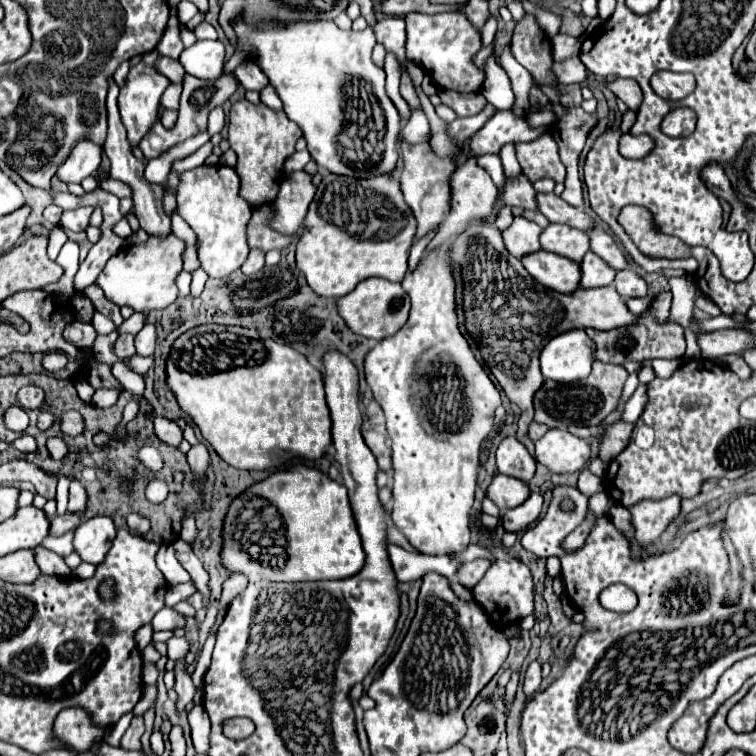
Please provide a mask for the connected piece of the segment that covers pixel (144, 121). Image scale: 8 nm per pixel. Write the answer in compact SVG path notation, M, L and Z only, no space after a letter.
M139 62L137 66L133 66L127 74L127 82L125 86L119 90L119 96L117 96L117 106L119 106L119 116L121 116L121 122L125 122L125 130L127 130L127 136L129 136L129 144L131 148L135 148L141 138L151 130L151 126L157 122L159 118L159 98L161 94L165 92L165 88L169 86L169 80L159 74L155 68Z

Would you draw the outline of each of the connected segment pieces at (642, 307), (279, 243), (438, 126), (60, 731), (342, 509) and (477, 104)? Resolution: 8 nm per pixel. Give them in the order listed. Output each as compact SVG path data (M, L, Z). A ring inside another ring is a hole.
M649 294L649 296L645 296L645 298L633 298L633 300L627 300L627 304L629 304L629 308L631 308L633 312L641 314L641 312L647 312L647 308L651 306L651 300L653 300L653 296Z
M265 204L265 208L253 208L253 216L247 224L249 248L269 252L269 250L283 250L295 240L295 234L281 234L269 226L273 218L273 204Z
M420 86L416 87L416 92L419 94L419 98L421 98L423 112L425 112L427 120L429 120L429 126L431 126L431 140L429 140L431 148L437 150L439 156L451 156L451 154L455 156L457 146L455 146L455 142L451 140L451 136L447 136L447 122L443 122L443 120L435 114L433 104L429 102L429 98L425 96L425 92L421 90Z
M71 706L59 712L55 720L55 736L73 752L87 752L95 742L103 738L105 726L93 722L89 712L81 706Z
M293 466L291 470L279 470L267 480L247 488L231 504L225 520L237 520L239 510L253 498L261 496L269 500L281 514L287 532L287 560L283 567L255 568L255 578L271 582L305 582L305 580L341 580L355 576L365 564L365 552L361 536L351 512L347 488L331 480L309 466Z
M439 90L439 98L457 116L473 116L473 114L481 112L485 106L485 96L481 92L461 94L461 92L453 92L453 90Z

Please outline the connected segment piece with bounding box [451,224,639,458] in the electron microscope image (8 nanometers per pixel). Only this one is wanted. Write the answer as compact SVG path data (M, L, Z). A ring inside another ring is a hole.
M469 226L465 232L461 232L455 242L451 244L451 260L455 264L463 266L463 308L465 308L465 320L467 320L467 332L473 338L479 338L479 350L483 360L489 364L491 372L499 380L501 388L505 390L507 398L519 408L519 430L517 438L525 444L525 448L535 458L535 444L527 438L527 428L533 420L533 394L541 388L543 376L539 370L539 354L543 346L557 334L573 328L595 328L595 330L613 330L629 324L637 324L639 316L633 314L625 300L619 296L615 286L605 288L579 288L575 294L559 294L549 288L543 288L537 284L529 272L523 268L523 264L511 256L503 244L501 232L495 226Z

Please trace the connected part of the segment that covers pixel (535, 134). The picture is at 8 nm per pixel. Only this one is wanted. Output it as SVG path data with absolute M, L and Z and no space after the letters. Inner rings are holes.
M495 112L489 122L477 130L469 140L471 156L483 154L499 154L505 144L517 142L533 142L549 128L531 128L525 118L517 118L513 112Z

